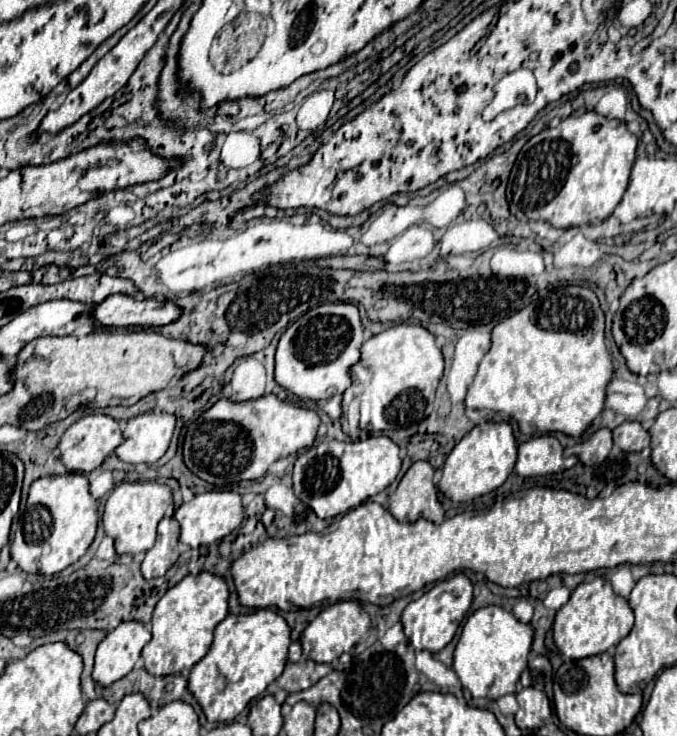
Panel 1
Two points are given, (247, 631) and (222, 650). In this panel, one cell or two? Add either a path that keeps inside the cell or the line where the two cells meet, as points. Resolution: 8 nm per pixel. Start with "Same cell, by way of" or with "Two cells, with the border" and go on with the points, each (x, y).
Same cell, by way of (228, 636)

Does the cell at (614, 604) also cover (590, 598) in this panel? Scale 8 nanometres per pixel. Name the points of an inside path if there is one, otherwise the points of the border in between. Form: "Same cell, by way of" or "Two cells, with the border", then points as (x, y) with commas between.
Same cell, by way of (598, 598)

